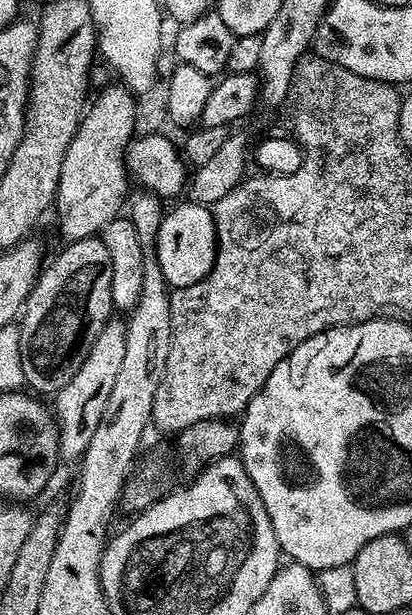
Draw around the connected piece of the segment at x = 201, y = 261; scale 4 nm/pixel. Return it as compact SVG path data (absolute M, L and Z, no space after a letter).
M183 201L180 207L166 212L155 234L153 258L161 265L168 288L188 287L210 275L215 264L215 252L219 250L215 217L210 206Z

